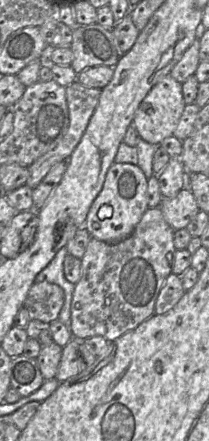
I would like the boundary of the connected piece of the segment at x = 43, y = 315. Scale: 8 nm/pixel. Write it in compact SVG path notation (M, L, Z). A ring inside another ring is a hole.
M44 281L33 283L24 301L23 308L25 308L28 311L30 319L35 319L43 323L50 324L51 322L58 319L63 304L63 289L54 283Z

